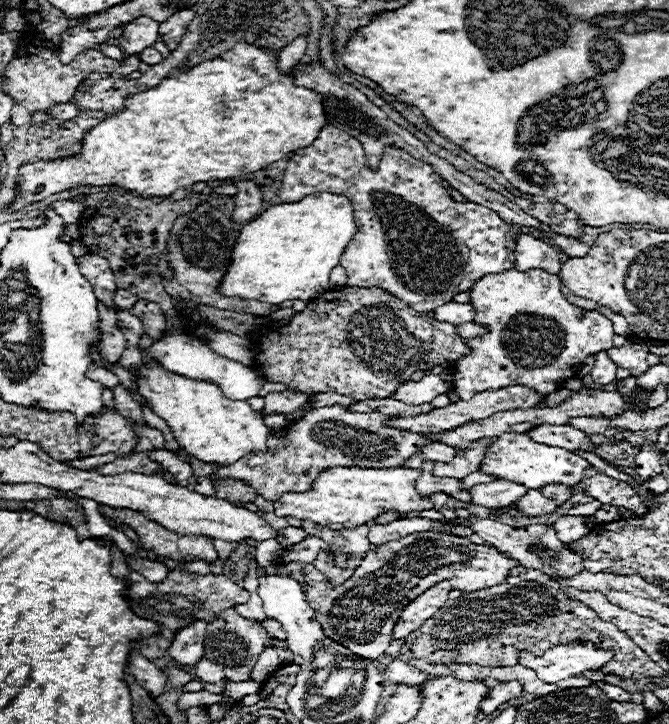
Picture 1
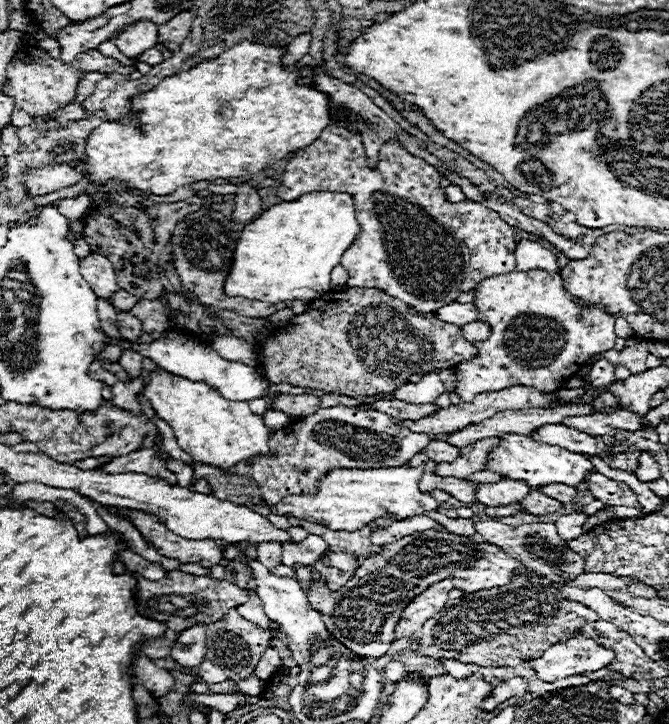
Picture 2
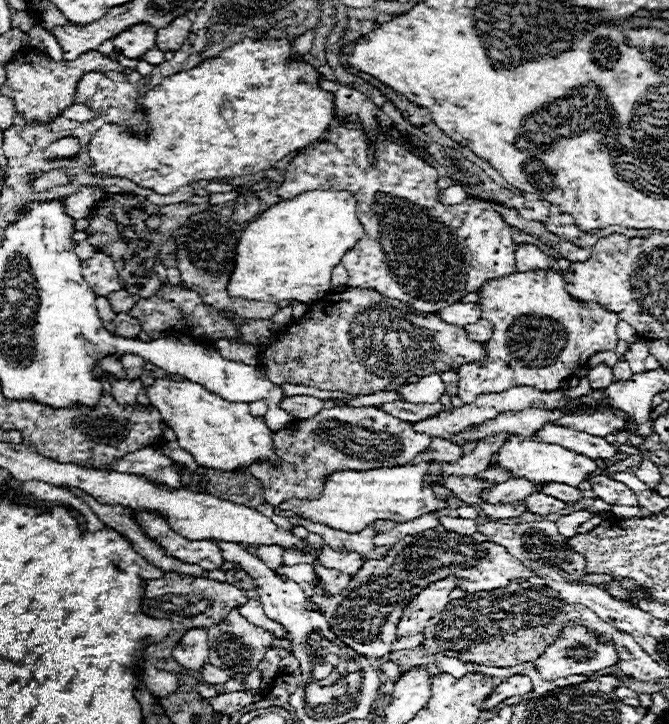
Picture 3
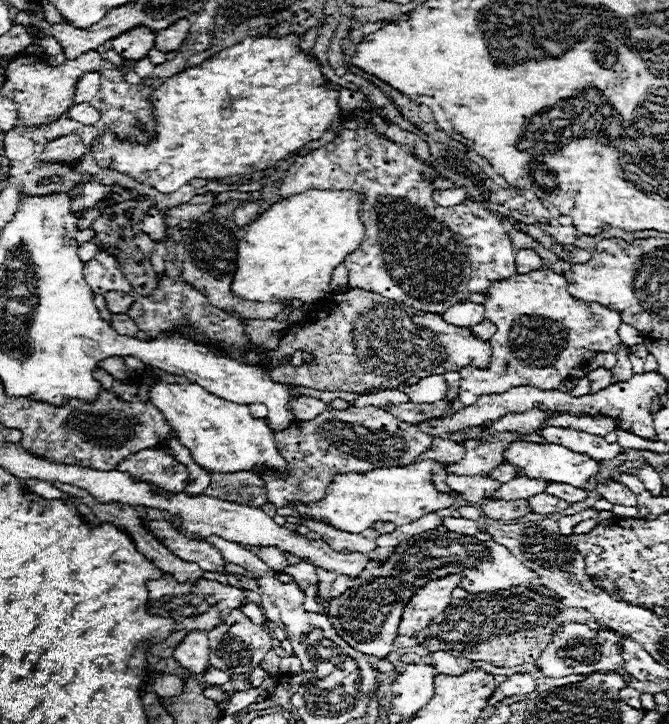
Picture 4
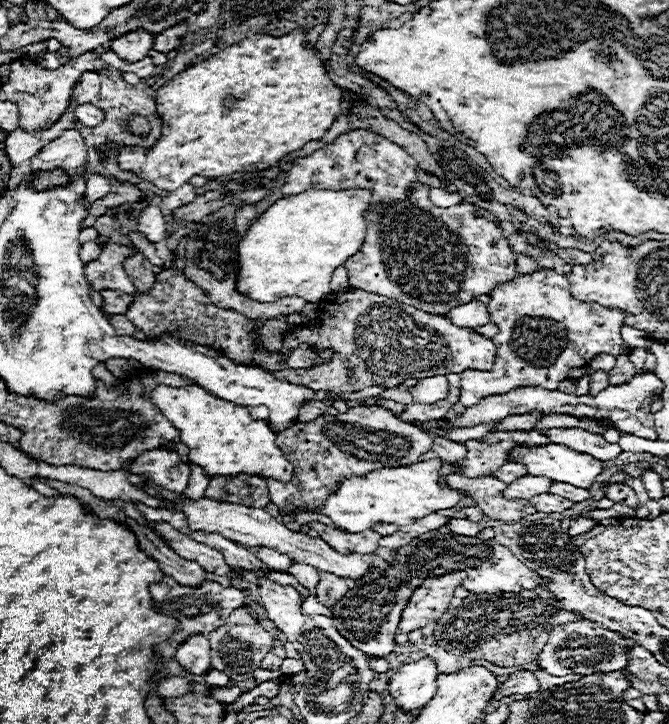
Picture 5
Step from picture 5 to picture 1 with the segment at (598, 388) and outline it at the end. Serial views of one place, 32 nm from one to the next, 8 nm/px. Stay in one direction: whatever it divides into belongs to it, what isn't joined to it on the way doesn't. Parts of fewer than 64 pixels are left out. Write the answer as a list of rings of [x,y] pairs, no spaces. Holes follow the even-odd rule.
[[[598,352],[596,364],[594,364],[590,376],[592,376],[592,382],[598,386],[606,386],[606,384],[616,382],[616,364],[610,362],[606,352]]]

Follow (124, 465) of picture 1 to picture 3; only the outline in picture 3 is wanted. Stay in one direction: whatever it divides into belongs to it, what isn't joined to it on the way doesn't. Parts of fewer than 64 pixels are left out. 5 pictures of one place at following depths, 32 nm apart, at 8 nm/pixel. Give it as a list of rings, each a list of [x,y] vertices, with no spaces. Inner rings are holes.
[[[144,448],[124,456],[122,460],[114,462],[110,470],[116,472],[130,472],[144,476],[156,484],[162,484],[170,490],[182,488],[182,466],[178,466],[172,458],[168,458],[160,448]]]

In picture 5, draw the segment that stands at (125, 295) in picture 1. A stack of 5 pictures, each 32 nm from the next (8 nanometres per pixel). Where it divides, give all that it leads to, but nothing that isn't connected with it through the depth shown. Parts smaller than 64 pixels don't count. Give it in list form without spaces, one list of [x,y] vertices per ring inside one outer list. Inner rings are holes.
[[[104,290],[102,292],[102,310],[106,314],[124,314],[126,308],[132,304],[134,296],[130,294],[124,294],[124,292],[118,292],[118,290]]]

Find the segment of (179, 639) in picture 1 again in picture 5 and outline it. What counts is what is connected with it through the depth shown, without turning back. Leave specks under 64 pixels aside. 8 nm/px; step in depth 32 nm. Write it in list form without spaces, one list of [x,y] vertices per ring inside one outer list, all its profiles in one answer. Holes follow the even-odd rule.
[[[202,634],[190,636],[174,654],[174,658],[190,672],[190,674],[206,674],[212,668],[208,638]]]

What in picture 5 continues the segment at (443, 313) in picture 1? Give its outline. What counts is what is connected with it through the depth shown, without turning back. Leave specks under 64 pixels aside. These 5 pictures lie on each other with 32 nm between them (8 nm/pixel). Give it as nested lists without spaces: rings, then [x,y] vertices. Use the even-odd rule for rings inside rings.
[[[470,302],[470,304],[462,304],[458,308],[452,308],[448,314],[448,320],[452,320],[452,324],[458,324],[462,328],[478,328],[490,322],[490,312],[486,308],[486,304],[482,302]]]

